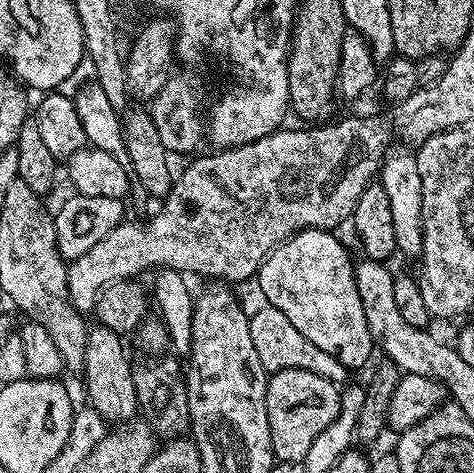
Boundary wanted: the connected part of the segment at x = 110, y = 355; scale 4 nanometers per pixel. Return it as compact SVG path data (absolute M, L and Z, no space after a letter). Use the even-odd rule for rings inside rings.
M96 324L86 336L86 356L84 357L84 386L88 389L88 398L93 409L96 409L105 423L127 424L137 417L138 403L134 392L133 359L128 359L124 351L125 339L115 334L110 328Z

